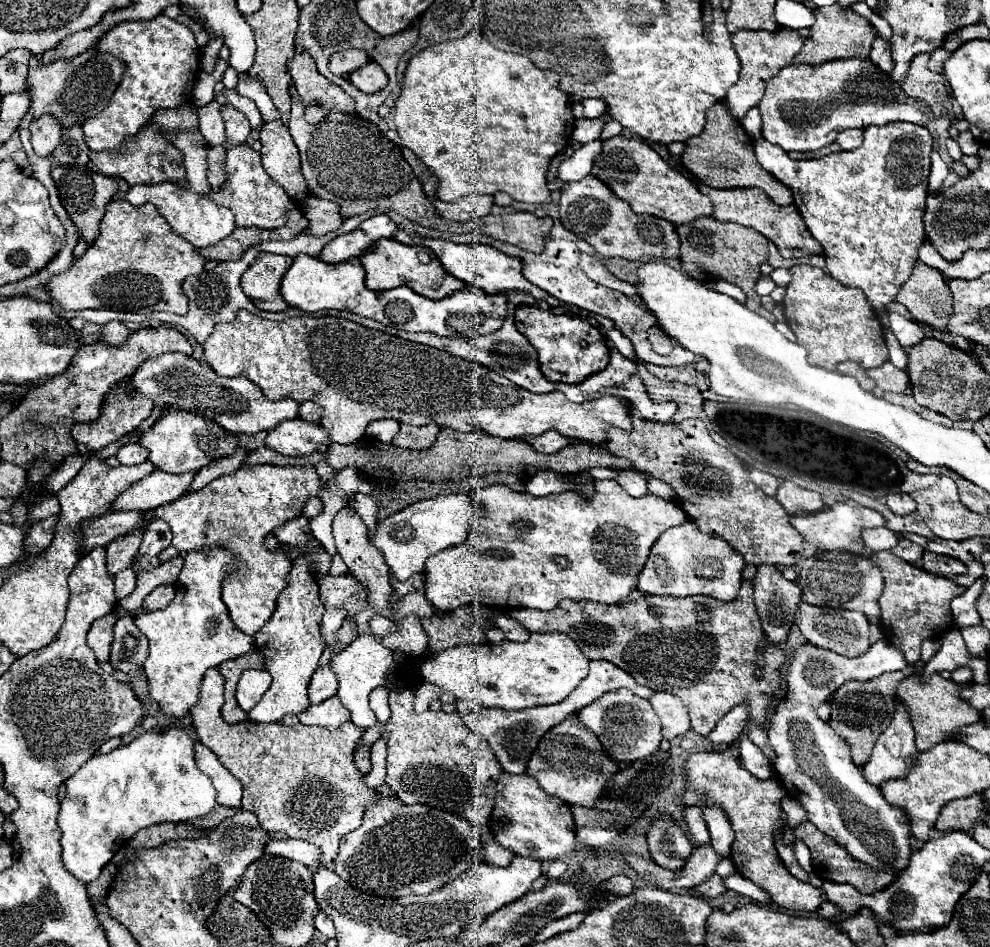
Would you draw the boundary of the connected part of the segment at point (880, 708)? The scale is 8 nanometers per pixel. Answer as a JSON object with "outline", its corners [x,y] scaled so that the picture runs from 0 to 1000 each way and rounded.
{"outline":[[[913,705],[909,710],[899,710],[899,712],[889,712],[887,716],[875,718],[875,720],[855,720],[851,722],[842,735],[840,735],[840,758],[838,758],[838,767],[842,769],[842,773],[846,777],[851,777],[859,790],[861,790],[861,800],[865,803],[865,807],[875,807],[877,798],[883,790],[883,784],[887,781],[889,773],[893,773],[893,769],[897,769],[897,765],[901,762],[901,756],[905,752],[905,727],[909,722],[909,718],[913,718],[915,714],[921,714],[925,707],[921,705]]]}

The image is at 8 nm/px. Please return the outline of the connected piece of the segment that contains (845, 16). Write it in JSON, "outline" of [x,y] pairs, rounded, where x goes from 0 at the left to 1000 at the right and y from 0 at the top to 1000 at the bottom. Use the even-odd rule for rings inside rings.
{"outline":[[[828,6],[822,13],[822,27],[816,34],[816,40],[812,42],[810,53],[802,61],[802,68],[830,68],[836,63],[846,63],[846,61],[861,61],[861,59],[877,59],[881,51],[883,36],[879,34],[879,25],[873,17],[867,17],[863,11],[853,13],[853,8],[840,6]]]}

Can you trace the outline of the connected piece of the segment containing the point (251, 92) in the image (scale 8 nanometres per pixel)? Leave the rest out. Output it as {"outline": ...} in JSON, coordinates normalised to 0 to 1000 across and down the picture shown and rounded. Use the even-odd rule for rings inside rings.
{"outline":[[[244,78],[244,80],[242,80],[242,89],[240,89],[238,95],[240,95],[244,101],[255,103],[255,106],[259,108],[261,116],[265,118],[267,129],[273,129],[273,114],[277,114],[277,110],[275,110],[275,106],[273,106],[273,101],[267,97],[265,87],[253,82],[251,78]],[[265,114],[267,114],[267,116],[265,116]]]}

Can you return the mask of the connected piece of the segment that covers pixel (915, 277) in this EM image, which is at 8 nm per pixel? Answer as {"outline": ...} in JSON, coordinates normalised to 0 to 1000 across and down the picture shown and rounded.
{"outline":[[[925,277],[921,291],[909,304],[905,317],[913,321],[925,340],[939,344],[947,353],[956,353],[958,334],[962,334],[962,310],[952,289]]]}

